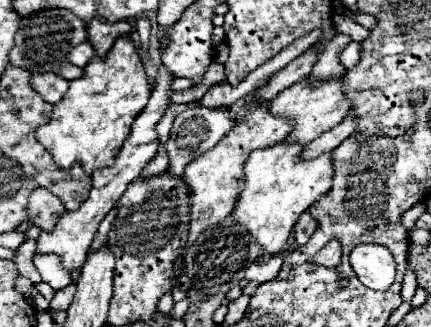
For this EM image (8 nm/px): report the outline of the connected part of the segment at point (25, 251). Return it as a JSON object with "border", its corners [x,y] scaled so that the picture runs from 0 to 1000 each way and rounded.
{"border":[[[65,728],[42,765],[37,765],[37,820],[42,820],[42,832],[46,832],[46,844],[60,844],[74,869],[88,869],[88,862],[97,862],[93,856],[93,838],[88,838],[88,826],[79,820],[79,807],[74,807],[74,777],[84,771],[84,734],[79,728]]]}

